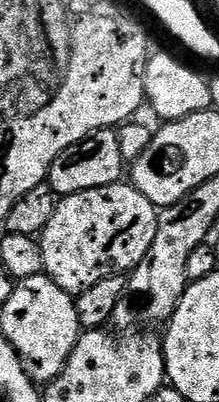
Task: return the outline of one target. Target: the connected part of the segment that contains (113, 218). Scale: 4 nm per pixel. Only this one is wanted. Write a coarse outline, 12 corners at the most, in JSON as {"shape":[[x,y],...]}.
{"shape":[[115,182],[57,201],[38,241],[70,295],[150,252],[158,207]]}

